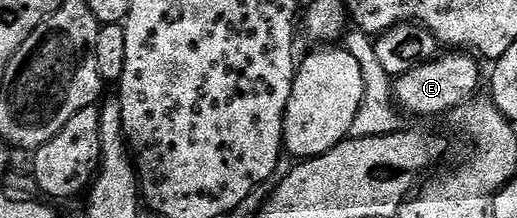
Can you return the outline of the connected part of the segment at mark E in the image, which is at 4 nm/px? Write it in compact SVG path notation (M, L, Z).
M446 50L437 58L416 66L416 70L408 70L408 74L397 77L392 84L392 100L403 113L410 116L442 116L453 113L454 109L462 107L475 95L478 88L478 79L482 72L478 69L479 61L465 50Z

